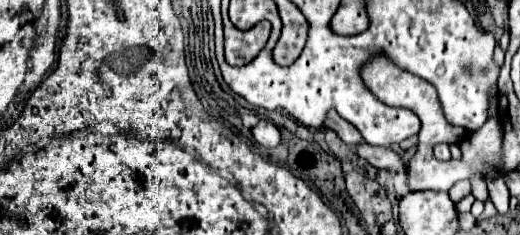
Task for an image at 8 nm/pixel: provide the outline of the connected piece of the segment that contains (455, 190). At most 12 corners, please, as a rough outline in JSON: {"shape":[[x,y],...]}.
{"shape":[[461,180],[449,190],[451,200],[457,204],[460,198],[471,193],[469,180]]}

